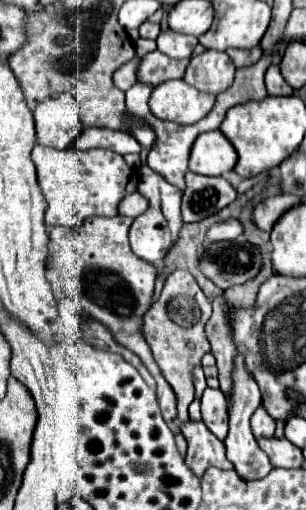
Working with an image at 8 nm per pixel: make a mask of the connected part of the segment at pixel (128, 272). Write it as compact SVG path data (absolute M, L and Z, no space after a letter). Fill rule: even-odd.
M115 216L115 218L89 218L79 228L61 228L53 226L51 230L51 244L53 248L61 252L75 252L79 250L79 264L83 264L83 274L79 278L79 292L81 292L81 306L85 312L89 312L93 318L97 318L101 324L105 324L117 338L119 344L125 344L129 350L133 350L141 362L147 366L151 376L157 382L157 398L163 412L165 422L171 422L177 416L177 398L173 388L163 378L157 362L153 360L153 354L141 334L141 318L151 306L153 296L153 284L157 270L153 264L137 258L127 240L127 232L131 226L131 218Z

